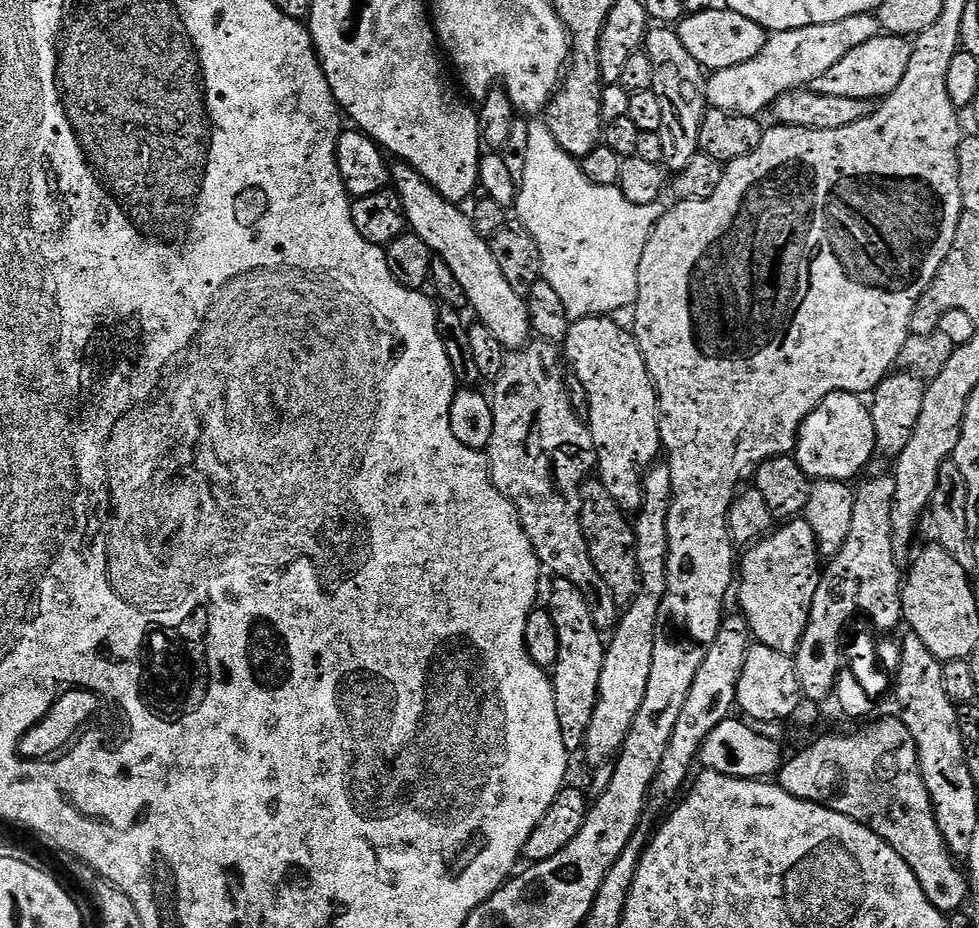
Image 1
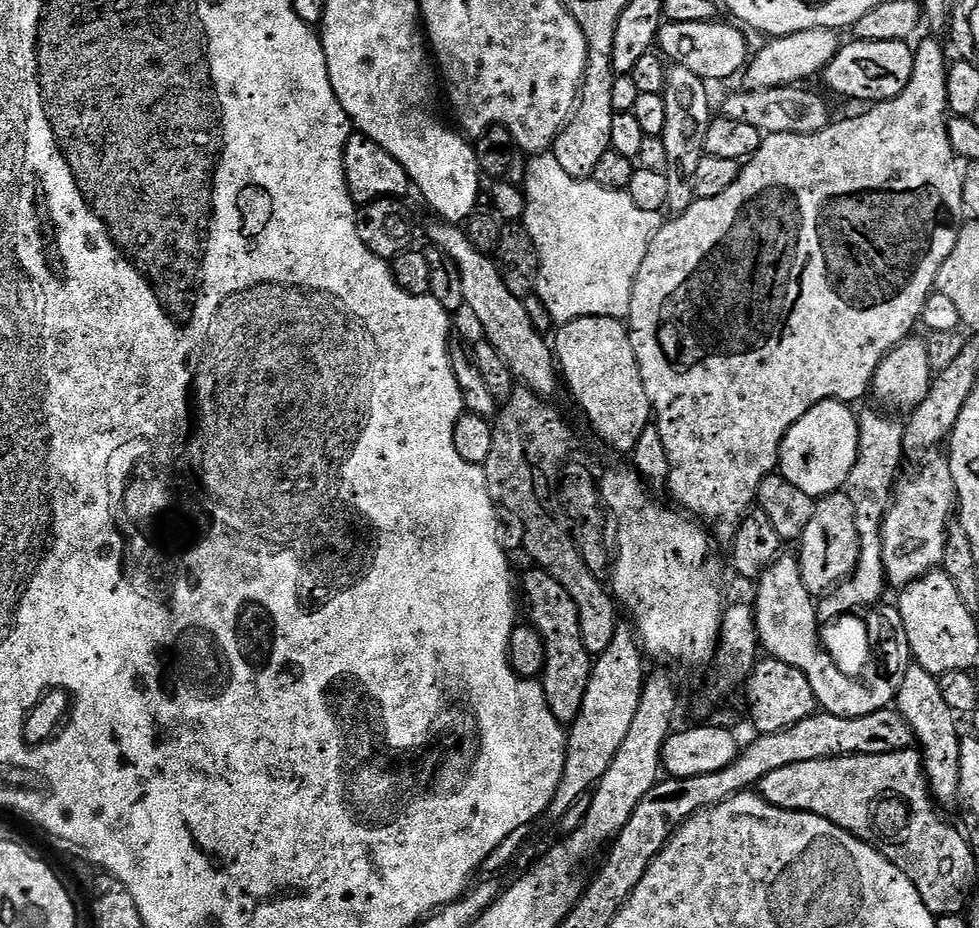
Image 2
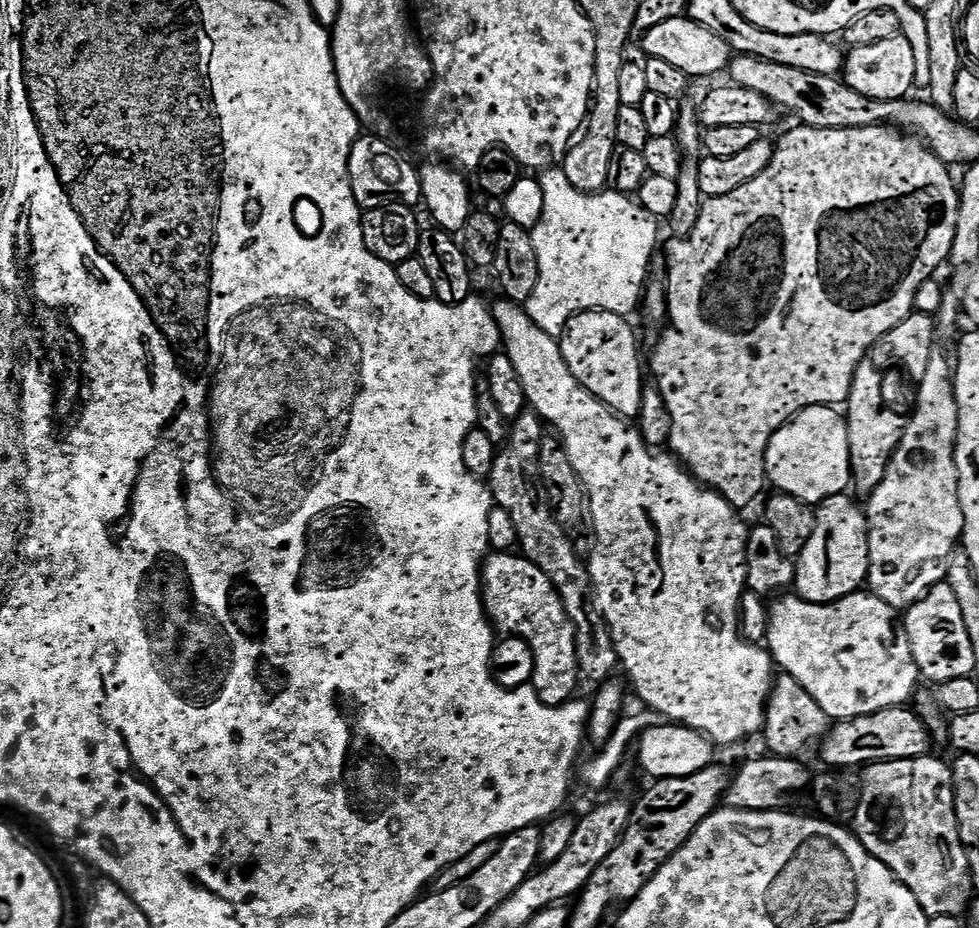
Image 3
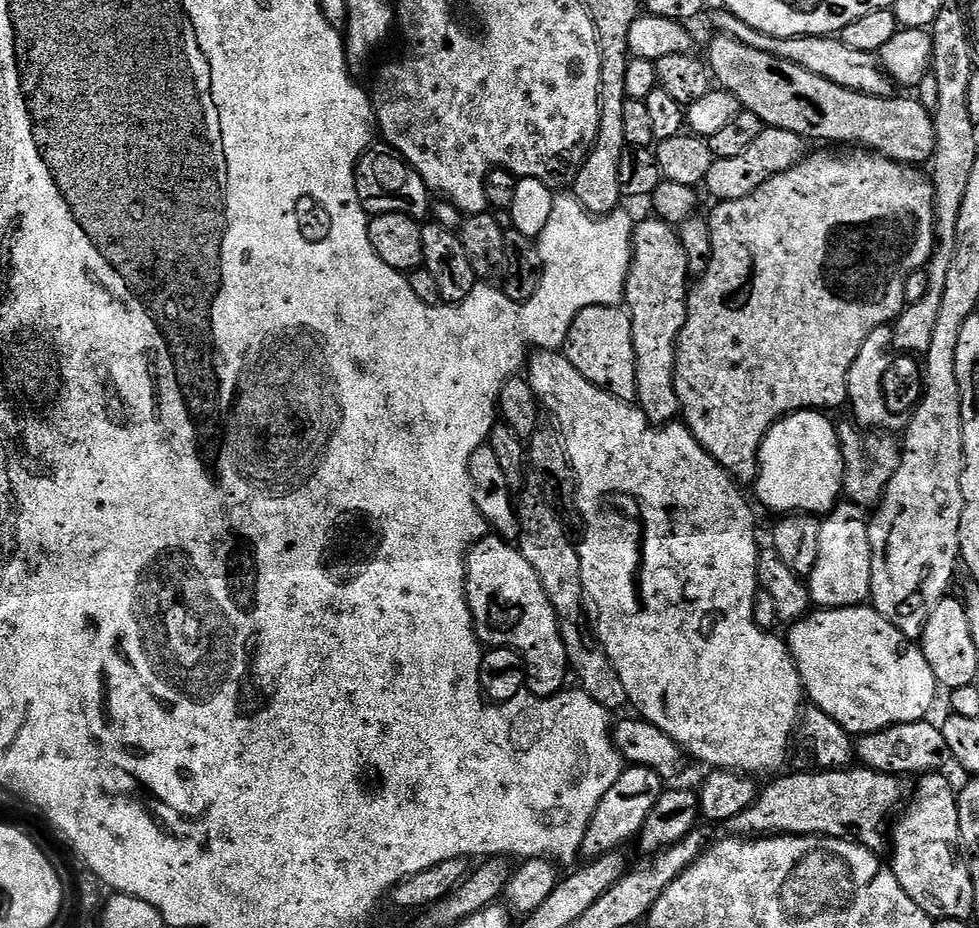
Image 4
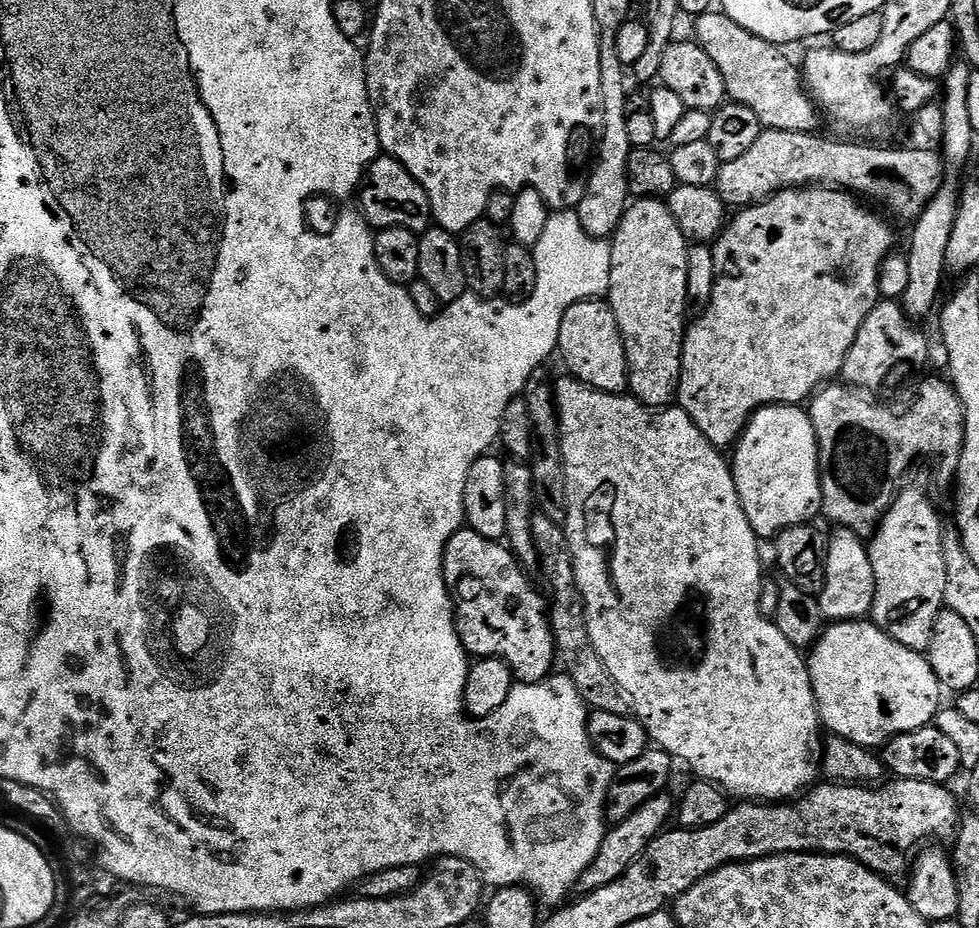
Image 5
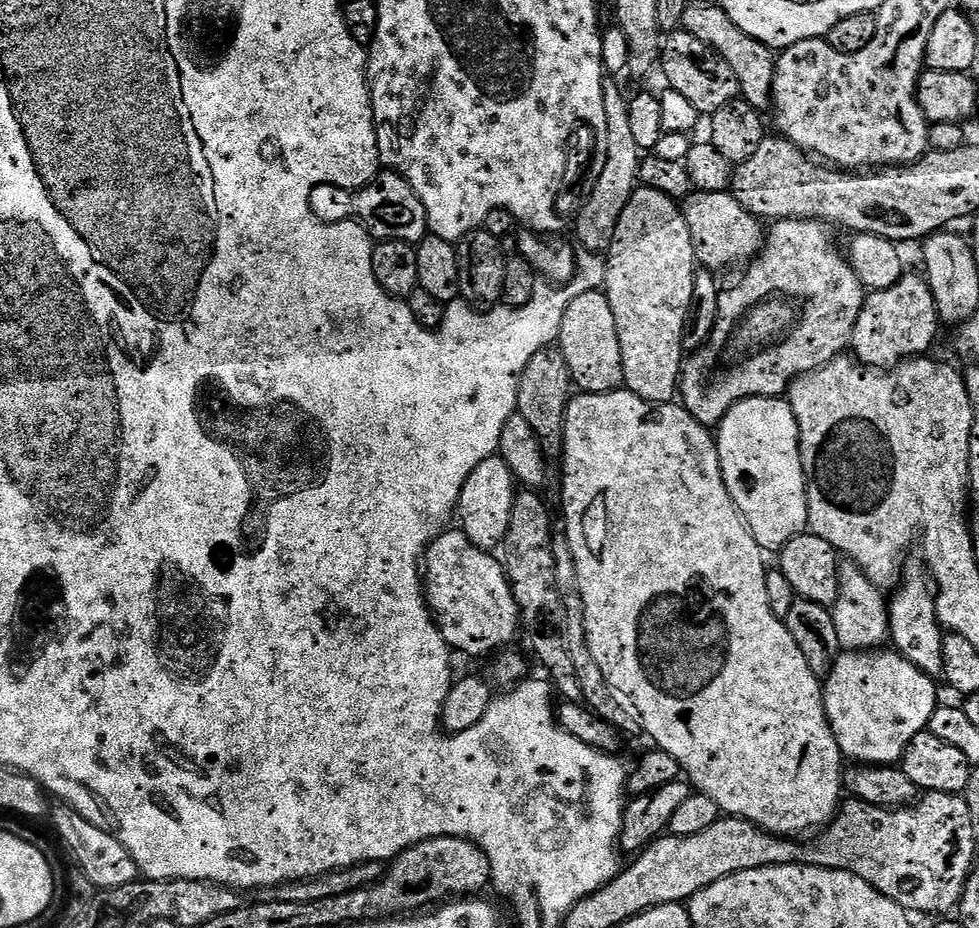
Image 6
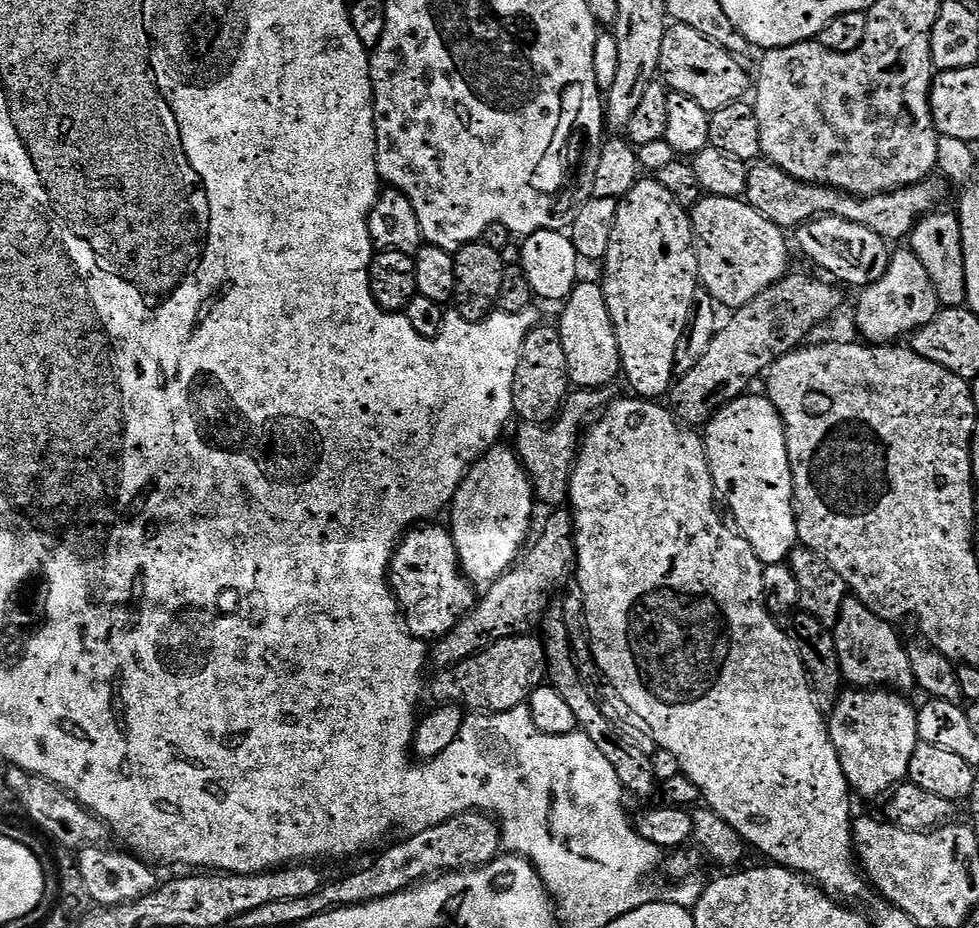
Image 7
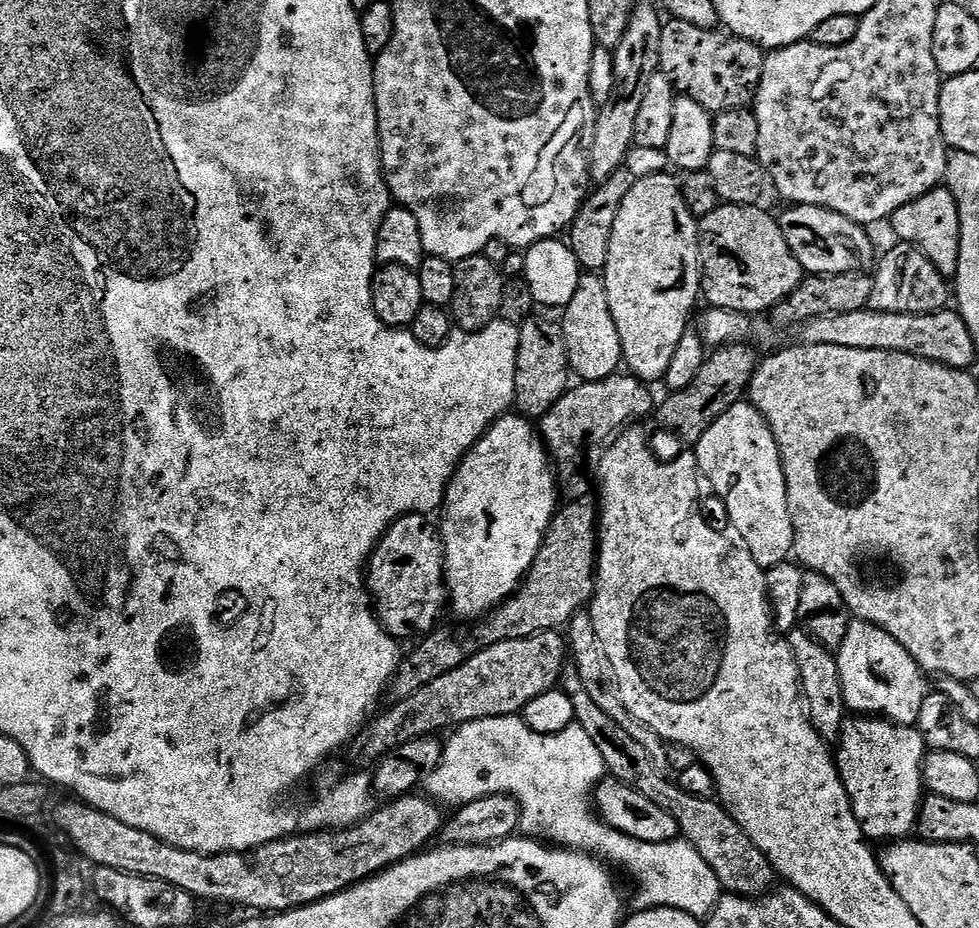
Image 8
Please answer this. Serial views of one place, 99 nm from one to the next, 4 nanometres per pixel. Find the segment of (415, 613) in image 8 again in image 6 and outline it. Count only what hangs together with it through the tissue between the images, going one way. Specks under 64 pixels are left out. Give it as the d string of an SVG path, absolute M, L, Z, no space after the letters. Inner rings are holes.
M445 530L440 533L439 536L436 537L435 540L432 541L431 544L428 545L426 551L422 556L422 579L424 581L424 594L425 597L433 611L435 613L435 621L436 625L440 627L440 633L442 634L442 638L445 642L448 643L449 649L455 650L457 653L465 652L468 656L488 656L491 657L493 654L507 649L509 646L515 645L512 644L522 632L522 625L520 622L520 607L518 606L518 602L514 598L514 594L512 593L512 587L510 586L510 582L508 581L508 574L504 570L504 565L501 563L499 559L496 560L492 557L493 553L491 551L485 550L477 546L474 542L470 542L470 538L463 530L455 530L456 532L452 532L453 530Z

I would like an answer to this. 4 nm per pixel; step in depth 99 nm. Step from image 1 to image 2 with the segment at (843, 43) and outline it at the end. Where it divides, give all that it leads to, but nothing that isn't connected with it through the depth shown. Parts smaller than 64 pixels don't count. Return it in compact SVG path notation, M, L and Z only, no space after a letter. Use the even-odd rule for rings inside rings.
M835 28L802 30L789 36L778 36L767 41L760 53L753 55L743 73L745 89L781 88L787 84L797 86L808 82L811 76L819 77L842 47L841 33Z

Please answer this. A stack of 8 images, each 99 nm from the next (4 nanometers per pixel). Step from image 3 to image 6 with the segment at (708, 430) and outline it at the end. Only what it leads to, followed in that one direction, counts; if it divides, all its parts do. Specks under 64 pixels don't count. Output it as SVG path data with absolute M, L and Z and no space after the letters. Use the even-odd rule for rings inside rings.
M823 220L775 221L767 229L759 256L747 265L744 280L721 291L718 298L720 316L712 332L711 346L685 359L678 393L679 403L704 428L715 429L728 411L746 398L783 397L802 374L818 370L849 351L854 322L858 322L858 314L862 314L866 289L852 269L851 260L836 245L832 232ZM773 298L787 298L792 302L804 300L804 312L802 308L792 331L783 340L753 351L749 360L742 361L725 376L712 376L720 356L716 348L727 346L728 339L731 336L733 339L737 331L738 322L751 308Z

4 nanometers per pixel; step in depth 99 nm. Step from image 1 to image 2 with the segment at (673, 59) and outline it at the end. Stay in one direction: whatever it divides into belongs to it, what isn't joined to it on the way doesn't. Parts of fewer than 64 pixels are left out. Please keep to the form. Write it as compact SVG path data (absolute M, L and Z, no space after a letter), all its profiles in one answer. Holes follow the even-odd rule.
M672 64L666 74L666 86L664 87L664 101L666 102L666 130L662 137L666 146L666 170L670 182L670 198L667 211L679 214L690 210L690 206L696 200L694 190L694 178L698 174L698 165L705 156L706 130L714 118L712 112L712 100L708 97L709 85L694 70L688 70L686 66Z

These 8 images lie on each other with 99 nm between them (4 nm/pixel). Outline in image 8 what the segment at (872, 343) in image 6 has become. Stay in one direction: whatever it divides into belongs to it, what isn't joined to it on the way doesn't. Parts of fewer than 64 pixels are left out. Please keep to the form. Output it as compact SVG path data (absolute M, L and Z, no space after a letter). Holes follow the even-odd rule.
M893 243L888 253L879 257L874 268L874 290L871 307L878 312L890 314L930 314L943 312L950 304L949 281L912 244Z

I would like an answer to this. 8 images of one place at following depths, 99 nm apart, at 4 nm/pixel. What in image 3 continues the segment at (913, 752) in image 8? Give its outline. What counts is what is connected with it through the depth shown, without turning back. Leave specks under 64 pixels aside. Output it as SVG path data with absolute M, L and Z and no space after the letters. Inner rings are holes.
M784 594L779 598L773 599L768 609L768 639L766 641L766 647L772 653L775 667L783 675L794 678L794 682L798 682L798 686L803 686L806 689L806 694L810 694L810 698L814 698L814 702L818 702L818 706L822 706L822 710L826 710L829 721L832 722L872 716L878 710L907 705L909 703L908 699L916 692L916 683L921 683L922 680L918 666L914 662L914 654L910 650L908 635L897 627L897 625L895 628L888 620L844 620L844 607L845 605L843 603L811 604L802 599L801 596L795 594Z

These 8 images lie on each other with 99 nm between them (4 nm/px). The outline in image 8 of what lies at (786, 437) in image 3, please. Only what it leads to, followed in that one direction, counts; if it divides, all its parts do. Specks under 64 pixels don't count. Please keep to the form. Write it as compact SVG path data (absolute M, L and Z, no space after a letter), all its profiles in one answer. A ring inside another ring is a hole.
M751 402L730 406L730 410L726 410L726 414L719 416L710 430L702 434L694 446L694 455L699 475L706 481L707 487L709 484L724 499L728 520L737 532L735 535L748 549L754 562L758 562L758 566L765 570L785 563L794 552L794 526L788 505L784 467L780 461L780 447L763 414Z

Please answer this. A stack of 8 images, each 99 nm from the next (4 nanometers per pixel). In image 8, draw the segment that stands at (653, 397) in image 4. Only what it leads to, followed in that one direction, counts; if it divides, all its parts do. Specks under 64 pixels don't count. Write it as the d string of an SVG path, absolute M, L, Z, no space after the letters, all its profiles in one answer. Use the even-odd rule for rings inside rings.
M663 172L635 181L630 194L622 198L618 218L614 218L614 234L610 234L610 258L606 258L602 279L606 298L610 298L610 314L614 314L614 326L618 326L622 342L623 367L645 382L663 381L674 350L678 350L678 342L682 342L682 334L690 326L688 319L696 308L696 299L699 301L702 296L698 220L690 214L675 175Z

